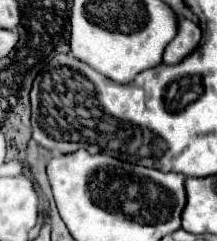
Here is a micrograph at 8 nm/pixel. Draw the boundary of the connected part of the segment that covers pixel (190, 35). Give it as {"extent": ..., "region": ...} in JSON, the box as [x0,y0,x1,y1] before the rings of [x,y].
{"extent":[163,18,201,64],"region":[[[179,18],[179,32],[173,38],[173,42],[167,44],[165,54],[163,54],[163,62],[171,64],[179,64],[181,60],[185,60],[191,52],[195,52],[195,48],[199,48],[201,42],[201,28],[193,22],[185,22],[185,18]]]}

